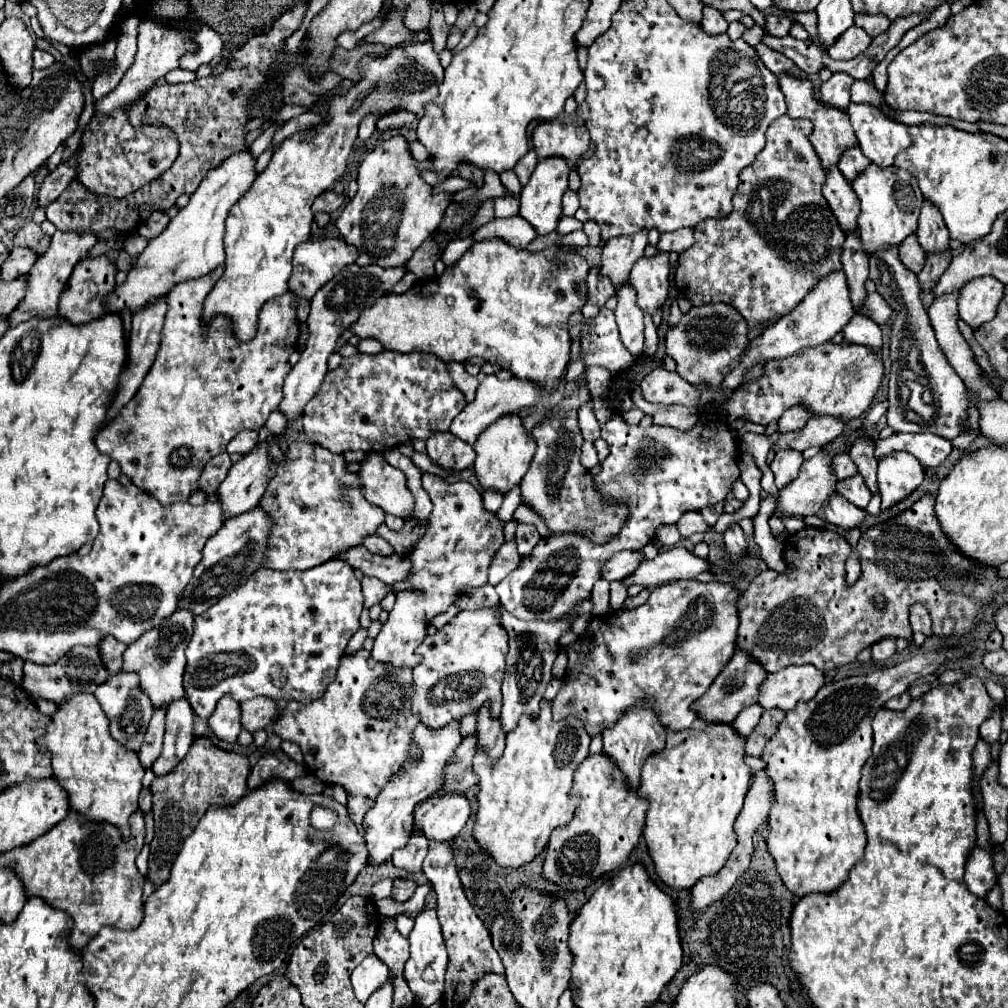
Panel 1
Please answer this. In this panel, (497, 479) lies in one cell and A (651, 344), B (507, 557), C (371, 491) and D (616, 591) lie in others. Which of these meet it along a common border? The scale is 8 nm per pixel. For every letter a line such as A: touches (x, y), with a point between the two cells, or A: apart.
A: apart
B: apart
C: apart
D: apart

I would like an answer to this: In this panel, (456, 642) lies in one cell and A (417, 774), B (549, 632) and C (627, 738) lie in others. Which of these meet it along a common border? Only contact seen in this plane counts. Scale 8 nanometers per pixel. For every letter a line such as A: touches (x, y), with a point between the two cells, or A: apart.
A: touches (437, 729)
B: touches (505, 660)
C: apart

